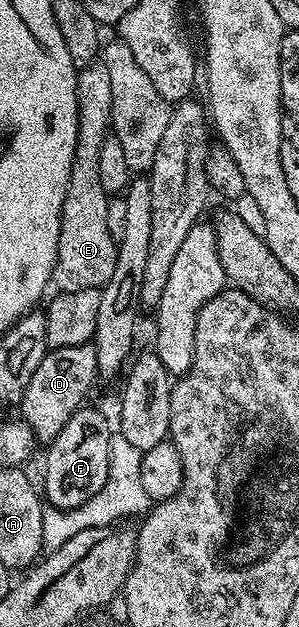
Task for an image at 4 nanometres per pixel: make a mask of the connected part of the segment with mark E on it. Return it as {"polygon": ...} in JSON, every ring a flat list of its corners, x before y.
{"polygon":[[94,62,82,67,77,74,77,109,79,122,77,123,77,145,75,158,71,170,71,182,63,202,61,211,61,233,59,234,59,250,57,251,57,264,53,268,52,283,58,284,61,292,78,292,92,288,104,289,109,279,115,274,118,241,113,239,111,230,108,229,108,204,110,193,103,190,103,182,99,180,99,154,106,147,105,135,111,129,113,118,113,99,111,98,111,74,104,63]]}

